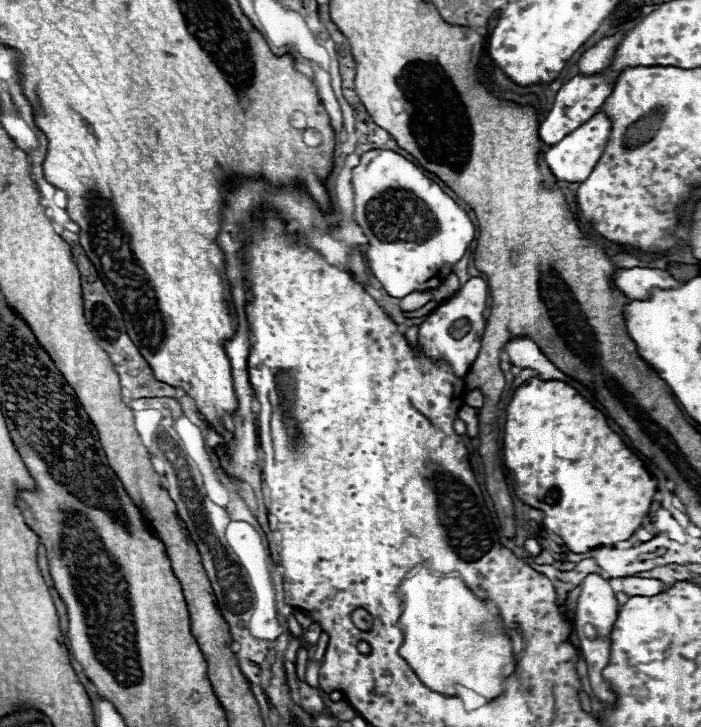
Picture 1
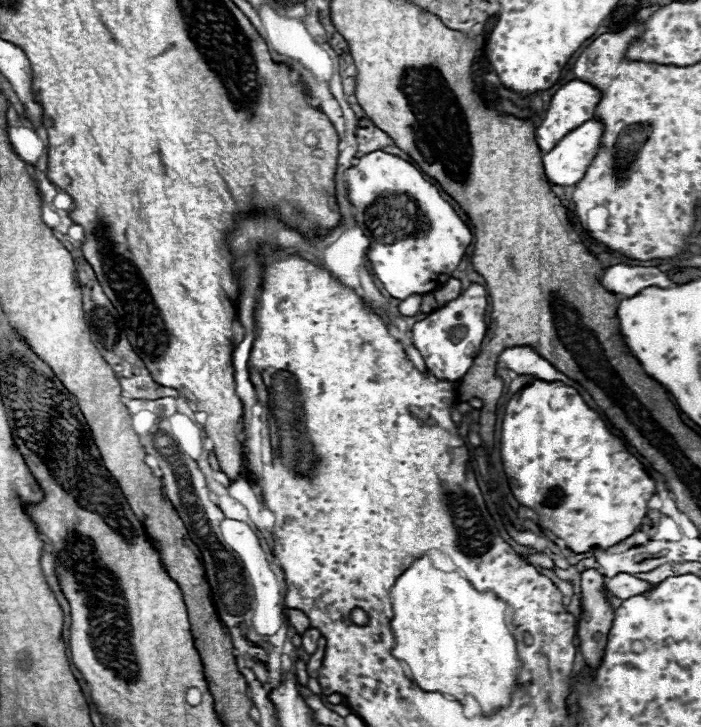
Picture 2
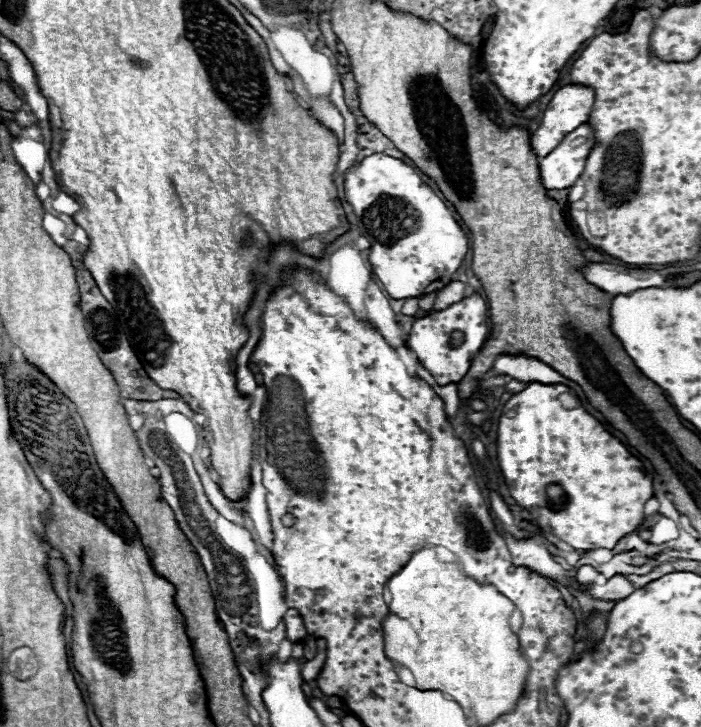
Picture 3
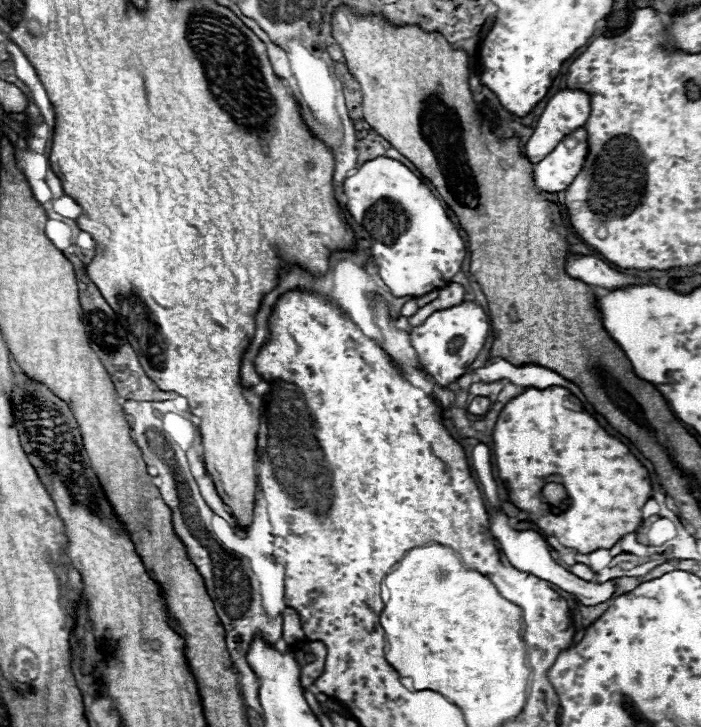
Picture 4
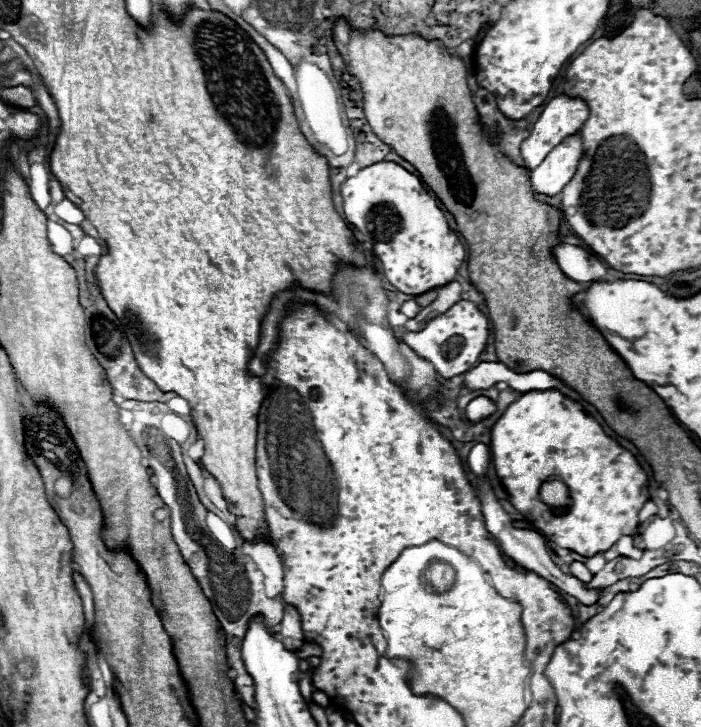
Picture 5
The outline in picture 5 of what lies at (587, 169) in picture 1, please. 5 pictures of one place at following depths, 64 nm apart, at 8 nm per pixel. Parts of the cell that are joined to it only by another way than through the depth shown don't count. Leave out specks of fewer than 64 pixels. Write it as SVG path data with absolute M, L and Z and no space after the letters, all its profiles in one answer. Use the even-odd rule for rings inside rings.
M572 134L564 138L544 160L538 168L528 172L530 186L536 194L556 196L574 176L578 162L582 156L582 138L580 134Z

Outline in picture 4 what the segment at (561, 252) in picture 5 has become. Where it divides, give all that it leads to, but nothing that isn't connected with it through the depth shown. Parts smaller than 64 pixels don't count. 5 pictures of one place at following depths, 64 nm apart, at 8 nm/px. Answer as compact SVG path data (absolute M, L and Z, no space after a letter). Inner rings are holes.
M568 254L566 258L566 272L572 278L584 280L588 286L598 286L598 288L618 288L626 284L638 284L644 280L622 276L620 272L612 270L606 262L602 262L596 256L582 256L582 254Z

